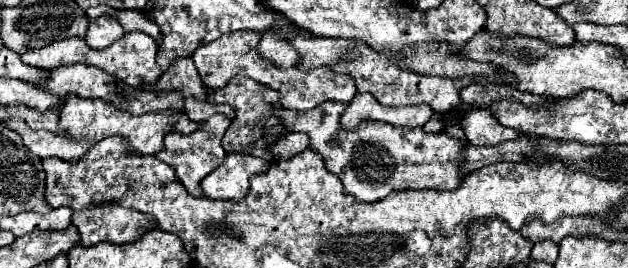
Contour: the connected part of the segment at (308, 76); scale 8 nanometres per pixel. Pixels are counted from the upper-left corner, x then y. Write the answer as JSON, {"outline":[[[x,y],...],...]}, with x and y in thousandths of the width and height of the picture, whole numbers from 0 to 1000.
{"outline":[[[377,116],[377,123],[361,123],[361,131],[349,138],[346,153],[336,153],[326,175],[317,175],[307,205],[307,235],[317,265],[323,317],[333,332],[346,332],[352,317],[361,317],[361,302],[368,287],[390,280],[390,287],[400,287],[400,295],[406,295],[406,302],[412,302],[432,332],[441,332],[447,354],[447,392],[454,407],[470,407],[470,414],[498,407],[498,399],[511,392],[514,377],[524,377],[524,369],[556,384],[565,362],[568,325],[565,325],[565,302],[559,280],[533,272],[524,250],[479,265],[473,243],[454,257],[454,250],[432,235],[409,183],[416,138],[419,131],[409,116]]]}

